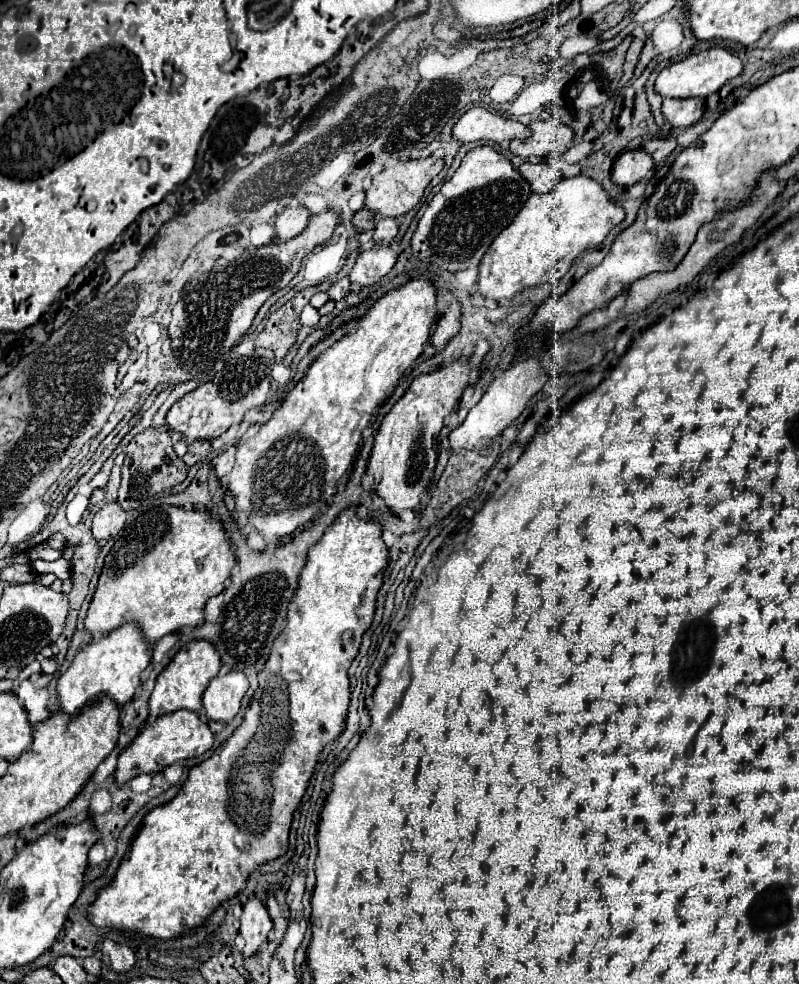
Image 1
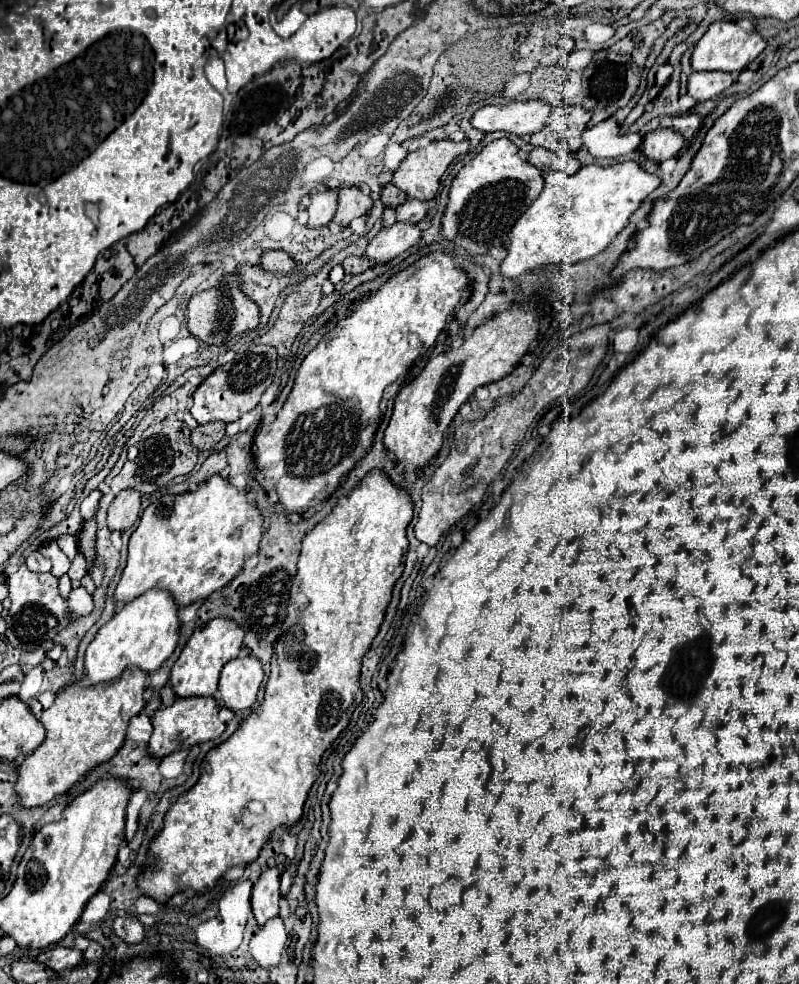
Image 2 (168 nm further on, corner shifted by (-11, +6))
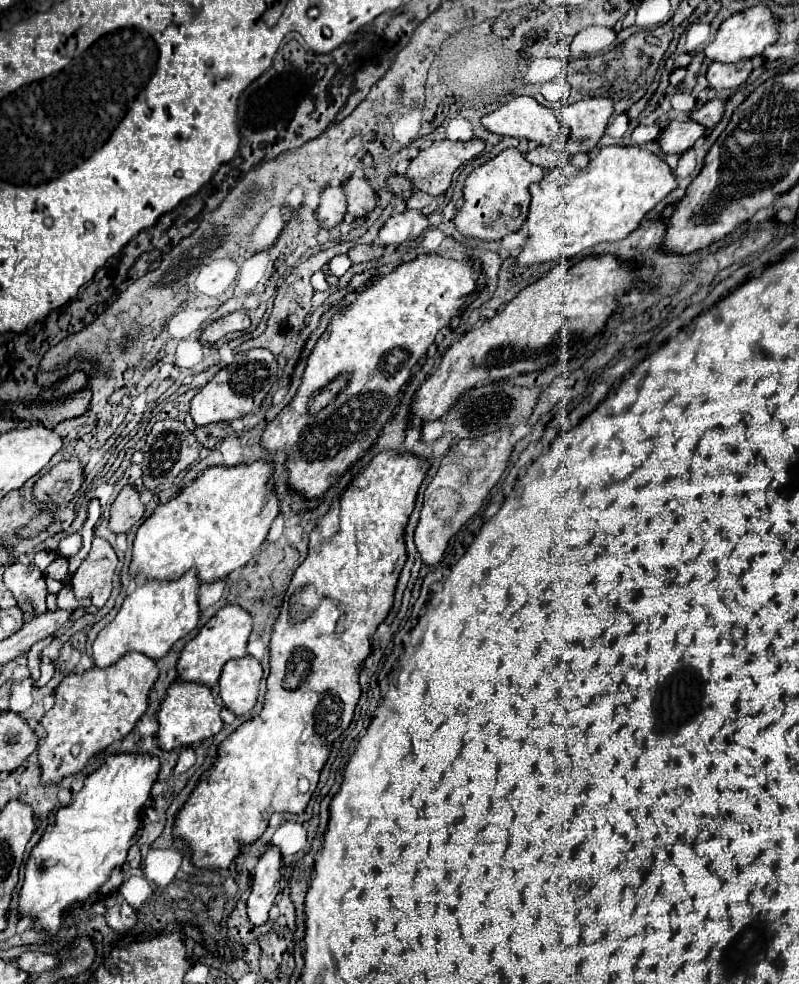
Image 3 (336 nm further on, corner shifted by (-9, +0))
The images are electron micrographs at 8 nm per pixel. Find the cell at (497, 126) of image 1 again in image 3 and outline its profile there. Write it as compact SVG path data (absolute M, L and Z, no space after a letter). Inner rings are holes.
M531 96L513 98L495 112L483 116L481 124L493 134L525 138L545 146L557 138L565 140L567 136L567 130L559 124L557 116Z

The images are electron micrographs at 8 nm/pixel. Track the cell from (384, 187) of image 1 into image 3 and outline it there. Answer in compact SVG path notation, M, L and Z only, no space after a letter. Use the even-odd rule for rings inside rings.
M441 140L427 150L421 150L409 164L405 178L413 184L415 190L425 192L429 196L445 194L451 186L453 172L481 154L485 148L483 140L467 140L467 142L451 142Z

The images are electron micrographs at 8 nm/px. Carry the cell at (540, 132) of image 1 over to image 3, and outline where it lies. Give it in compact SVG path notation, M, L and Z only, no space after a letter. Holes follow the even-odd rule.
M603 96L585 98L575 104L563 106L559 120L569 128L565 152L577 154L593 150L605 132L611 112L613 112L613 102Z

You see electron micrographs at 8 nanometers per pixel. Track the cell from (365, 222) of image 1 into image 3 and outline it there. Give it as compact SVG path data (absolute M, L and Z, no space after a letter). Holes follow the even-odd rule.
M391 174L387 178L387 188L395 194L395 196L403 196L405 200L413 194L413 188L411 188L411 182L403 176L397 176L397 174Z

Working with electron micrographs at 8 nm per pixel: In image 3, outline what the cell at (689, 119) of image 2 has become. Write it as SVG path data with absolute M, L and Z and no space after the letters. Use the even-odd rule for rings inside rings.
M715 98L715 100L707 102L705 106L701 106L699 110L691 112L691 118L693 118L695 122L701 122L701 124L705 126L705 130L711 130L711 128L721 120L723 110L725 110L725 102L719 100L719 98Z

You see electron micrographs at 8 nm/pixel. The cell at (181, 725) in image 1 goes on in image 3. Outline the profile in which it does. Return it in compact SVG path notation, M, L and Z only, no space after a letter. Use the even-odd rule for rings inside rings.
M175 682L167 698L161 702L161 710L157 714L159 720L159 730L157 730L157 744L161 750L169 752L175 748L191 746L195 742L203 742L223 728L223 722L219 718L221 706L215 702L213 694L209 688L203 688L201 684L189 684L189 682Z

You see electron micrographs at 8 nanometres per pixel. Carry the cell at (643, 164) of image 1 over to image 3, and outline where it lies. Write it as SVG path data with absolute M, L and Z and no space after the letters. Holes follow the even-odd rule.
M671 120L659 134L657 142L663 154L683 154L697 138L701 138L705 128L693 120Z

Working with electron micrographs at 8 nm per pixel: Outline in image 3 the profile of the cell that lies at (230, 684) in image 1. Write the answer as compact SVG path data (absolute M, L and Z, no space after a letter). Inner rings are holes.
M253 656L229 660L219 678L219 696L235 716L251 712L257 702L263 668Z

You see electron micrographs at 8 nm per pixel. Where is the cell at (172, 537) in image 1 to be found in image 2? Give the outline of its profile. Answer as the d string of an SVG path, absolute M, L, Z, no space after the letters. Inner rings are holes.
M213 474L193 492L185 492L179 496L163 496L145 508L141 522L129 540L129 558L115 588L115 600L129 602L151 588L169 590L179 606L187 606L191 602L207 598L211 592L221 590L237 576L237 572L243 568L243 560L247 554L259 550L263 526L265 518L255 506L255 502L251 502L249 492L235 488L221 474Z

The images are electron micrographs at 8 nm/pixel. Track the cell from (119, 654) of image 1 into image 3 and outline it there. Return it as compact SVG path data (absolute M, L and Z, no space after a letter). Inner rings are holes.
M193 572L185 574L183 578L179 580L173 580L173 582L157 582L157 580L149 580L149 582L143 582L135 588L133 594L129 594L119 610L119 614L97 634L95 642L93 642L93 662L97 668L109 668L111 664L115 664L117 660L121 660L125 654L131 654L131 652L141 652L145 654L147 658L151 660L159 660L163 658L171 646L185 638L195 626L197 626L197 620L199 620L199 606L197 606L197 588L199 588L199 582L197 578L193 576Z

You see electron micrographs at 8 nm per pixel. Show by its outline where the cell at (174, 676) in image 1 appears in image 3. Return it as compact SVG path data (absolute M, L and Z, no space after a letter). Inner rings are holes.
M239 606L221 608L199 630L199 634L193 640L189 640L187 646L183 648L179 662L177 662L179 682L195 682L195 684L203 684L207 688L215 688L225 662L229 662L233 658L243 658L247 654L245 648L247 648L247 638L251 634L251 624L253 624L253 620L243 608L239 608Z

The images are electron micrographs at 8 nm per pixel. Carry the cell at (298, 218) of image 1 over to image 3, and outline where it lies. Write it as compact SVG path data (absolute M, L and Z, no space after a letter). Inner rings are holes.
M329 186L321 192L321 202L319 202L319 208L315 210L315 218L317 218L319 226L333 228L343 220L345 208L347 208L347 202L345 202L343 188Z

